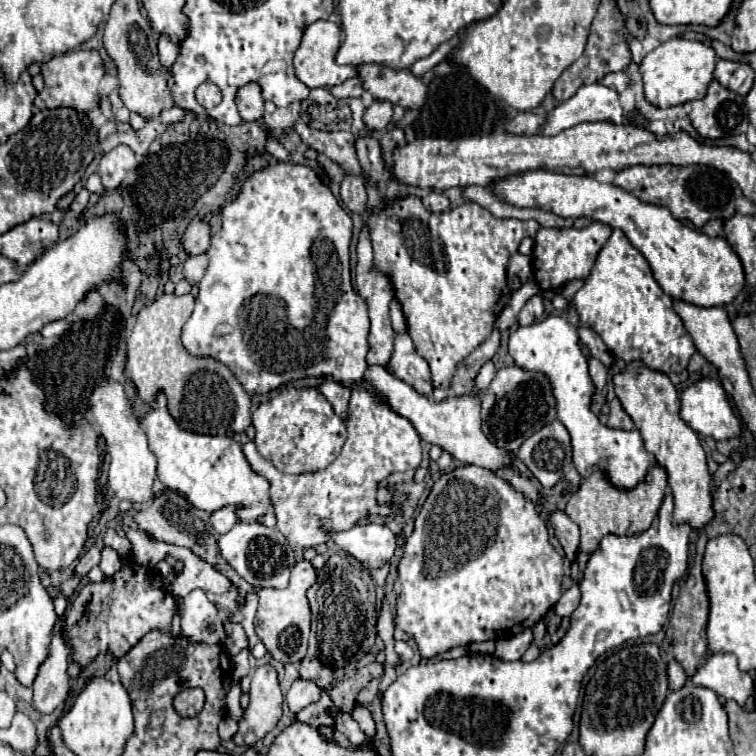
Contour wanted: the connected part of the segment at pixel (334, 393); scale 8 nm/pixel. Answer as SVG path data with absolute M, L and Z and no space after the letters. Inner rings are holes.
M325 380L325 382L319 386L319 390L321 390L323 396L331 402L335 414L345 420L345 418L349 416L349 414L347 414L347 406L349 406L351 390L349 390L347 386L339 384L339 382L333 382L333 380Z

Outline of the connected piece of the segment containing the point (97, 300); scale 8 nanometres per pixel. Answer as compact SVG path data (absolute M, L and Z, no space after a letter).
M91 290L83 296L81 302L77 302L75 306L75 314L81 318L81 320L95 320L97 314L103 312L103 306L105 306L105 300L99 296L97 290Z

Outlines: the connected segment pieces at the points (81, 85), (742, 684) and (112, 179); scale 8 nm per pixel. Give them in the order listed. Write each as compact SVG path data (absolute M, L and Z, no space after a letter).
M73 50L69 54L57 56L41 66L41 76L45 80L45 88L43 88L43 92L37 94L35 106L39 110L67 106L67 108L75 108L77 112L87 114L99 104L97 86L105 74L107 74L107 66L97 50Z
M711 654L691 680L697 686L715 690L725 700L735 700L739 706L745 706L747 698L753 694L751 676L737 668L733 654Z
M115 146L111 152L103 154L101 164L99 164L99 174L101 174L101 182L107 190L117 188L129 170L133 170L137 166L135 162L135 154L129 146Z

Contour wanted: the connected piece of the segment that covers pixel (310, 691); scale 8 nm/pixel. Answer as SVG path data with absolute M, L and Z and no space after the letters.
M295 680L287 692L287 704L289 704L289 710L291 712L299 712L303 710L305 706L317 702L321 696L321 690L311 684L311 682L305 682L305 680Z

